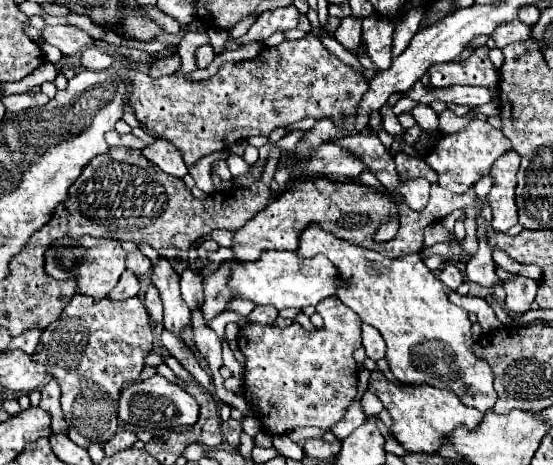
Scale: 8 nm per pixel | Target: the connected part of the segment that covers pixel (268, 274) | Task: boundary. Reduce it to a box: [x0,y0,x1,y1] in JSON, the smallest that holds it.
[228,252,344,310]

